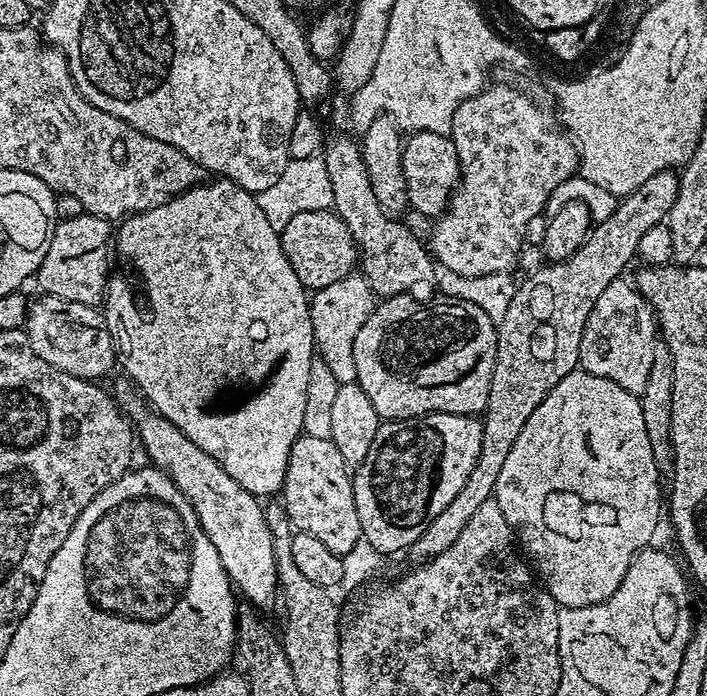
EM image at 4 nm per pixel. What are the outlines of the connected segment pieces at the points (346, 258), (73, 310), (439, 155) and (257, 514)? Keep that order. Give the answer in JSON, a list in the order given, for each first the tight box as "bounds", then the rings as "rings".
[{"bounds":[280,210,358,290],"rings":[[[335,210],[294,214],[294,218],[290,218],[290,222],[286,222],[280,231],[280,241],[290,266],[294,266],[294,274],[298,274],[298,282],[302,282],[305,290],[334,286],[334,282],[353,275],[358,264],[356,242],[346,222],[342,222]]]},{"bounds":[26,295,118,381],"rings":[[[41,295],[27,305],[26,331],[34,354],[50,362],[66,374],[74,374],[83,380],[99,381],[118,364],[116,343],[112,341],[110,330],[104,321],[104,313],[99,307],[82,302],[66,302],[66,298]]]},{"bounds":[402,132,460,218],"rings":[[[414,132],[403,141],[402,170],[406,174],[408,206],[420,216],[439,218],[448,211],[448,202],[460,183],[458,150],[451,135],[443,136],[433,132]]]},{"bounds":[114,383,277,610],"rings":[[[127,383],[124,384],[114,388],[114,392],[124,415],[134,418],[134,432],[139,443],[140,440],[144,443],[144,452],[152,459],[149,461],[161,468],[176,483],[178,490],[186,494],[190,506],[194,506],[198,522],[202,530],[206,530],[206,538],[214,542],[214,550],[218,550],[218,558],[222,558],[222,566],[231,577],[235,591],[243,599],[245,596],[249,605],[260,610],[277,603],[274,542],[270,526],[266,526],[265,505],[242,490],[242,486],[238,486],[238,482],[234,482],[234,478],[230,478],[230,474],[226,474],[226,470],[222,470],[222,466],[218,466],[218,462],[214,462],[206,450],[198,450],[198,446],[194,446],[194,442],[190,442],[190,438],[186,438],[178,426],[174,426],[159,412],[150,410],[149,405]]]}]

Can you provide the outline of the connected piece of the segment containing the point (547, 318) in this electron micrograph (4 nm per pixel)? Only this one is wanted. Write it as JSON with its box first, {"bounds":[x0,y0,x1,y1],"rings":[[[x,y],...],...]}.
{"bounds":[406,170,680,562],"rings":[[[669,170],[654,174],[654,178],[648,178],[638,186],[636,192],[623,197],[617,203],[614,214],[610,218],[599,221],[589,231],[584,239],[584,245],[570,258],[559,262],[545,263],[545,268],[540,268],[529,280],[519,281],[518,287],[513,291],[510,298],[510,306],[506,306],[506,314],[498,321],[496,329],[496,357],[494,358],[494,378],[490,378],[490,394],[488,395],[488,406],[482,413],[482,450],[478,450],[478,462],[474,470],[470,470],[470,478],[462,485],[462,490],[458,490],[457,496],[450,501],[450,506],[426,526],[422,538],[414,542],[406,549],[406,556],[412,562],[423,562],[433,560],[442,550],[448,550],[454,546],[454,541],[462,530],[470,522],[470,517],[482,507],[482,502],[493,499],[498,474],[502,474],[502,465],[506,462],[506,457],[510,455],[510,449],[514,447],[514,442],[518,442],[518,434],[522,434],[522,426],[526,426],[526,421],[530,419],[530,414],[538,410],[542,398],[566,378],[566,374],[577,371],[580,362],[580,343],[582,342],[582,330],[586,330],[586,322],[590,318],[590,310],[594,310],[594,302],[598,302],[602,290],[610,286],[610,282],[621,279],[625,275],[624,267],[631,260],[637,259],[636,251],[638,242],[642,242],[642,237],[646,235],[646,230],[653,226],[665,223],[668,219],[670,206],[674,206],[674,200],[678,198],[680,185],[675,171]]]}

